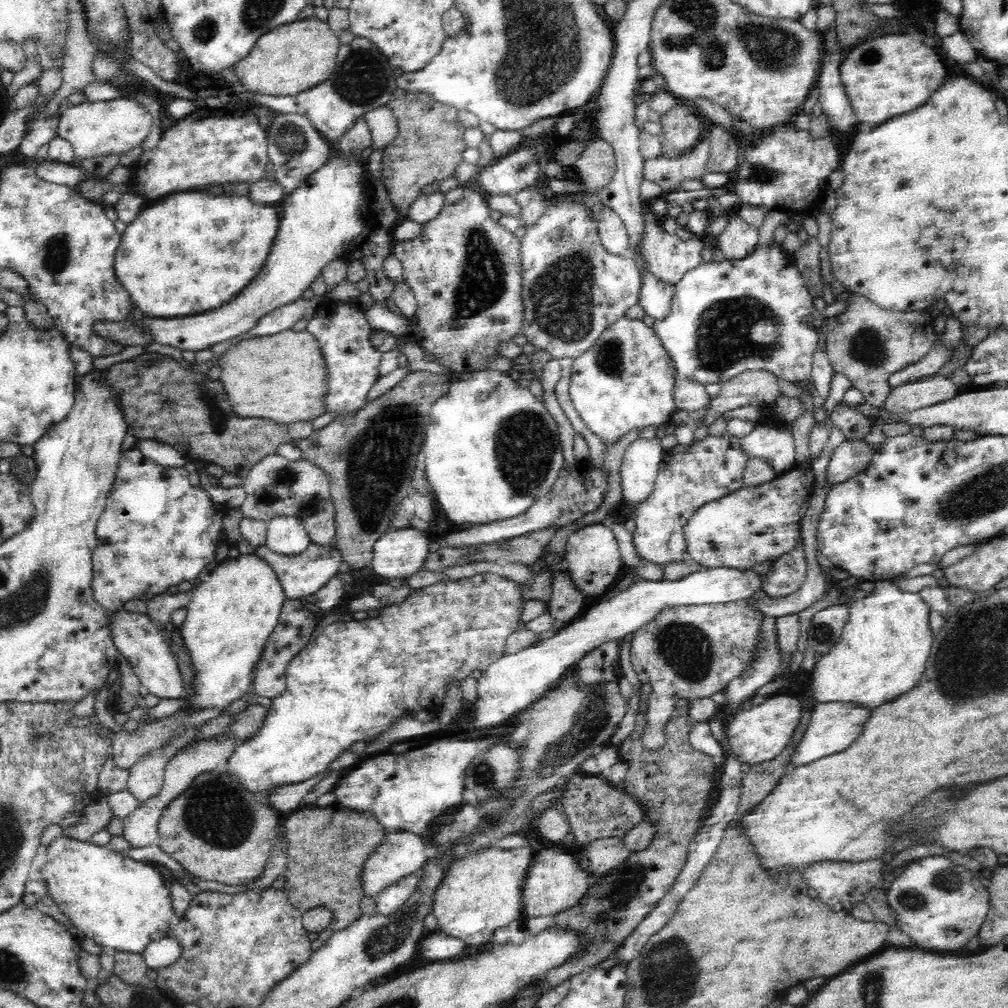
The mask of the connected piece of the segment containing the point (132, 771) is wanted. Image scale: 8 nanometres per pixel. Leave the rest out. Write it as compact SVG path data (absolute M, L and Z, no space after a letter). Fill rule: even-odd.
M168 746L141 757L129 769L127 789L140 804L154 796L164 784L164 764L168 763Z

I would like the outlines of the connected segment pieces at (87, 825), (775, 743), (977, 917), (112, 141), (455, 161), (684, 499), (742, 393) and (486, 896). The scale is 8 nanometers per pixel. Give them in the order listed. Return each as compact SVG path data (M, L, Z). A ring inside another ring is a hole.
M100 795L85 807L84 816L82 816L80 824L63 829L64 835L70 837L70 839L91 842L90 837L96 834L98 830L102 830L113 818L115 816L106 796Z
M772 696L767 698L760 706L752 707L752 710L738 711L730 720L730 726L726 730L730 746L740 754L740 760L746 764L760 764L774 760L778 754L788 746L794 731L802 718L802 705L800 698L794 696Z
M928 856L912 861L908 868L898 876L885 891L885 900L889 910L898 912L898 928L906 932L914 942L918 942L920 948L924 950L956 950L964 948L970 938L979 934L987 918L990 908L988 891L985 889L985 882L977 880L966 870L965 866L954 864L946 856Z
M136 99L86 101L72 105L60 112L57 134L73 146L75 163L96 156L120 156L136 146L141 146L152 126L152 116Z
M398 88L392 94L392 100L386 105L398 118L398 134L396 134L396 142L390 142L386 150L382 150L381 179L393 205L405 217L424 187L453 176L455 168L463 161L462 153L467 148L464 140L466 128L458 121L456 108L434 100L426 92L404 92L404 89Z
M728 434L706 435L692 444L674 446L667 451L657 472L655 487L644 504L636 508L636 529L632 532L635 550L644 560L658 566L677 563L686 558L685 524L697 508L744 487L744 468L750 455L742 451L740 437Z
M745 369L732 380L721 382L718 398L714 398L702 423L710 426L722 412L748 405L759 406L772 401L779 392L779 377L768 369Z
M487 848L487 850L480 851L478 854L468 855L464 860L456 860L452 864L451 870L447 873L447 878L435 890L433 911L432 914L437 918L437 926L448 936L456 936L464 942L468 942L468 946L472 948L484 948L496 928L502 928L506 924L510 924L512 920L518 918L525 919L522 914L522 898L523 898L523 884L526 880L526 872L530 870L534 858L534 850L528 848L514 848L514 849L496 849Z

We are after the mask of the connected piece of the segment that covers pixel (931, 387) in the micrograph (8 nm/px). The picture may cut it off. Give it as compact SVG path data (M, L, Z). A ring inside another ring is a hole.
M934 374L892 389L881 409L904 412L905 409L926 408L955 398L963 389L942 375Z

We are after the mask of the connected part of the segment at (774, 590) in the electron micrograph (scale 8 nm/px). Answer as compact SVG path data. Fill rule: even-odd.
M802 536L801 540L796 544L796 548L794 550L790 550L786 554L777 558L769 568L767 574L763 578L763 582L761 584L761 590L766 592L767 596L770 597L784 597L796 592L802 582L804 582L805 576L807 573L807 562L805 559L805 554L803 551L803 541Z

